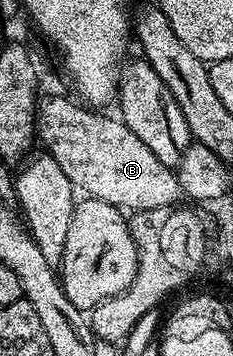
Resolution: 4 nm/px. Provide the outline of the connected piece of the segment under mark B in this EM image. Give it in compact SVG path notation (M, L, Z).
M42 95L40 97L38 106L37 106L37 135L36 139L39 141L40 147L41 144L44 151L51 158L55 158L55 162L59 162L60 168L63 170L63 174L67 174L67 178L71 178L71 182L73 183L74 189L80 190L81 188L86 197L92 198L94 200L102 200L103 202L107 202L111 206L115 206L116 208L122 210L128 210L130 213L135 213L141 210L155 210L156 207L167 207L172 209L174 205L178 203L177 199L182 199L183 193L181 187L179 186L179 182L177 181L177 173L172 168L168 168L166 164L163 162L159 162L159 158L155 158L155 154L151 154L151 150L147 150L147 145L143 143L143 138L135 138L135 134L131 134L131 130L125 125L124 122L121 121L116 115L113 116L101 116L105 114L98 114L93 110L84 110L85 112L81 112L78 116L69 116L65 121L61 124L61 129L57 132L57 112L61 112L67 107L69 104L69 100L65 96L45 96Z

